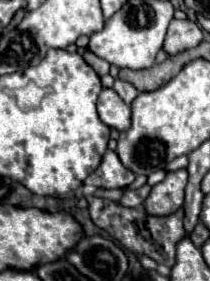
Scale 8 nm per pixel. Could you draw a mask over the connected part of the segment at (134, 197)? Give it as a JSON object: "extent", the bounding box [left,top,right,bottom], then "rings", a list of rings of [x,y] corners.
{"extent":[119,184,149,208],"rings":[[[145,184],[139,190],[127,190],[127,192],[123,192],[123,196],[121,196],[119,202],[121,202],[121,206],[135,208],[135,206],[141,206],[143,204],[143,200],[147,198],[147,194],[149,194],[149,186]]]}

